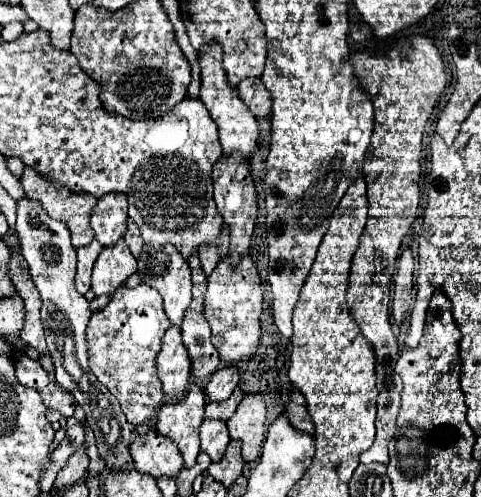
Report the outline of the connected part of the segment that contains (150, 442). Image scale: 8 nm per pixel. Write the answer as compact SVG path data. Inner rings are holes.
M149 430L147 434L139 434L131 446L131 458L139 472L151 474L153 478L161 476L177 476L179 466L183 466L183 458L175 442L167 440L157 430Z

